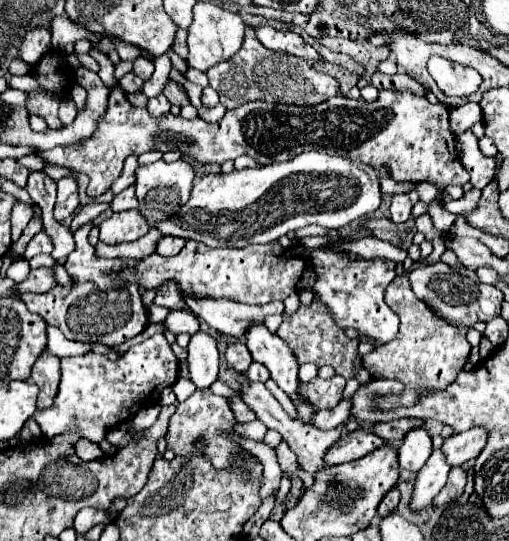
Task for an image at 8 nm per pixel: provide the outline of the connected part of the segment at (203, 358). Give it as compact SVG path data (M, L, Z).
M203 330L195 332L187 346L187 362L195 386L209 388L219 374L219 352L215 338Z

